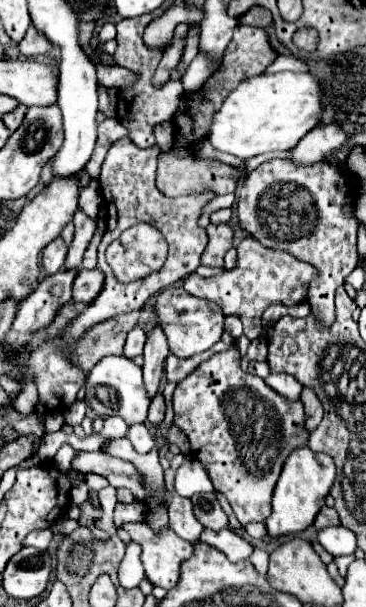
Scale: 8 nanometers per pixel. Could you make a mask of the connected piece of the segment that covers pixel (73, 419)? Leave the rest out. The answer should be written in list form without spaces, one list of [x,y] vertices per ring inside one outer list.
[[[75,401],[71,407],[65,409],[65,423],[71,425],[71,427],[79,425],[83,421],[83,417],[85,417],[85,409],[87,409],[85,401]]]

